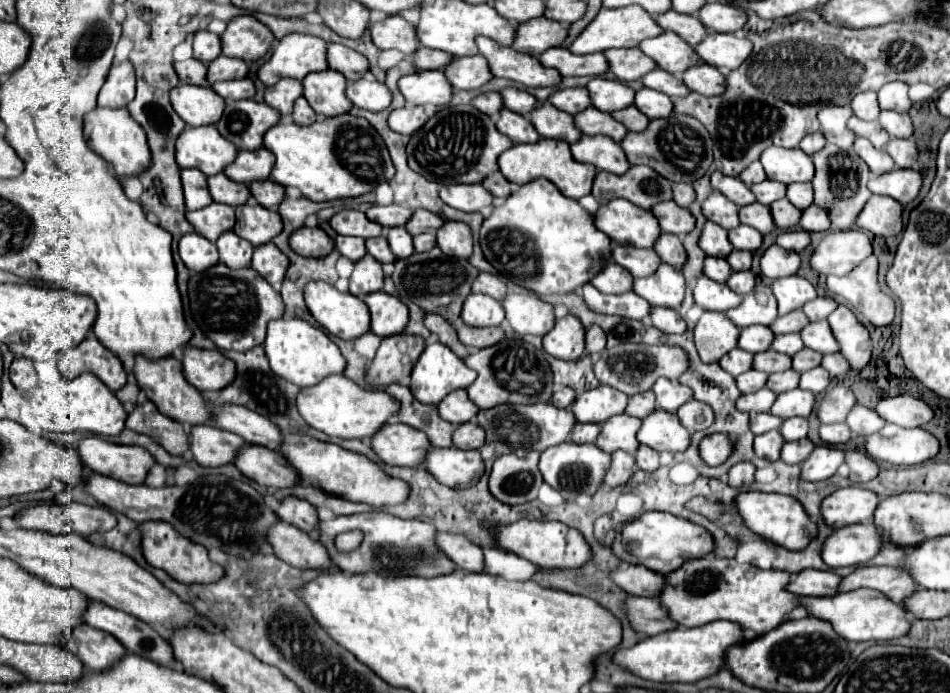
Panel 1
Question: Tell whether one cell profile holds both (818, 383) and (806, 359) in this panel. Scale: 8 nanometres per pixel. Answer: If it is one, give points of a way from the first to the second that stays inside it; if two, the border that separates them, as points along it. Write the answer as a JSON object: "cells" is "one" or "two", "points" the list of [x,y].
{"cells":"two","points":[[800,373],[806,372],[807,370],[817,369],[817,366],[821,365]]}

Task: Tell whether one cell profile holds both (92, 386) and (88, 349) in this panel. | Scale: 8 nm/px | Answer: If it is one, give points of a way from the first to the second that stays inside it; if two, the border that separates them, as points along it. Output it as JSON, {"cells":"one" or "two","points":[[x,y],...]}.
{"cells":"two","points":[[64,378],[74,380],[81,376],[81,374],[91,373],[100,378],[101,382],[104,382],[105,386],[115,393]]}

